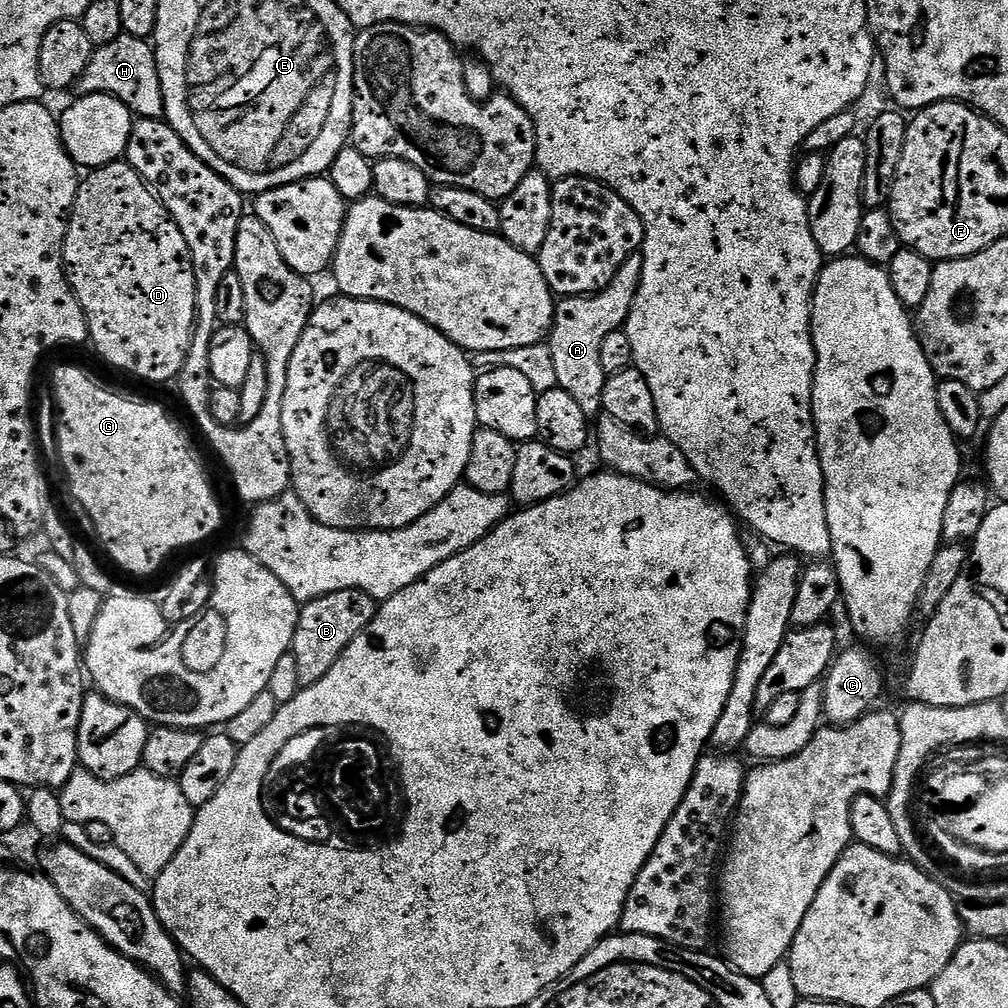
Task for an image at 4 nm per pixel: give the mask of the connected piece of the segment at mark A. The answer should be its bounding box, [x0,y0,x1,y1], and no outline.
[546,255,644,418]

